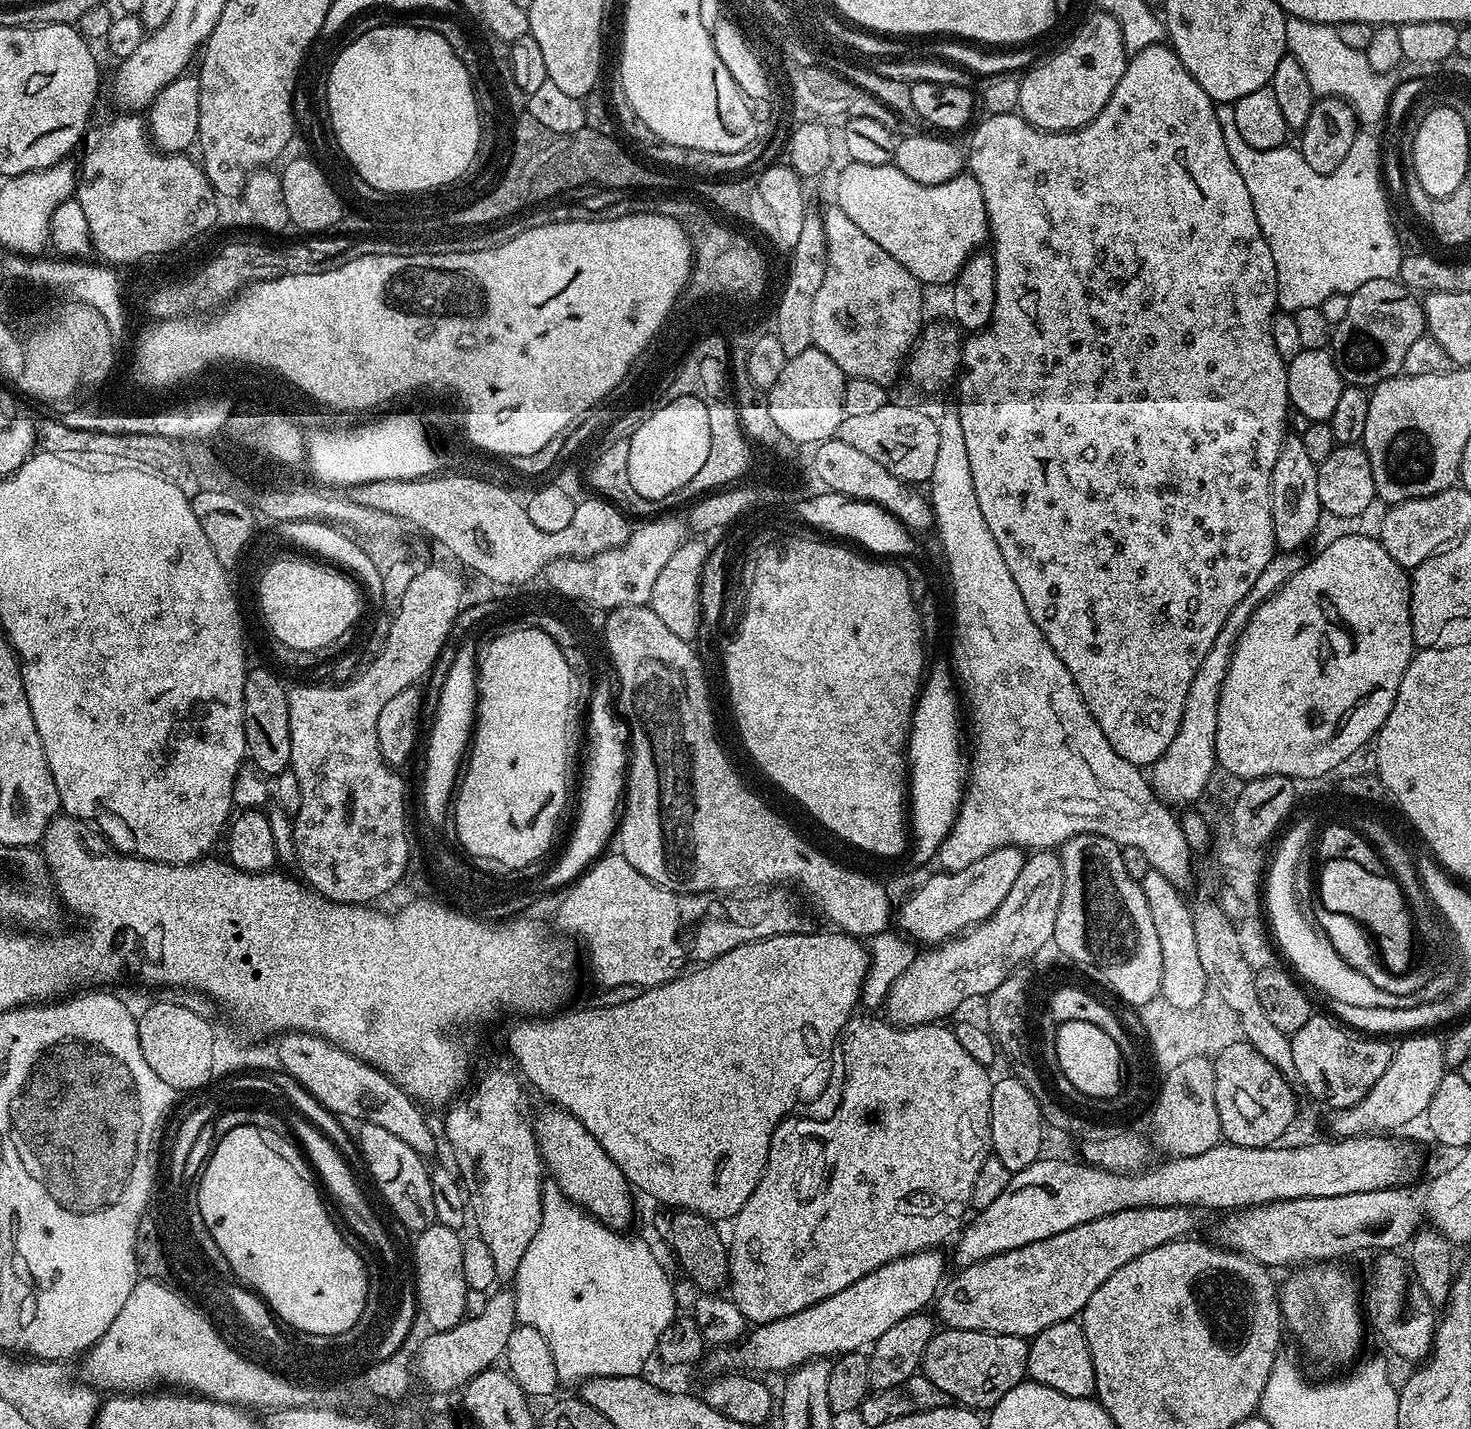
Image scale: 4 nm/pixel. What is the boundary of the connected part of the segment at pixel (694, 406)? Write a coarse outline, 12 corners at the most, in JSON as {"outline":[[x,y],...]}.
{"outline":[[703,402],[650,414],[626,441],[642,498],[683,493],[706,466]]}

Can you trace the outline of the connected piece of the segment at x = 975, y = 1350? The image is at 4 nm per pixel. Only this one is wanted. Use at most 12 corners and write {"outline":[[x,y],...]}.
{"outline":[[944,1328],[920,1367],[991,1410],[1028,1376],[1023,1336]]}

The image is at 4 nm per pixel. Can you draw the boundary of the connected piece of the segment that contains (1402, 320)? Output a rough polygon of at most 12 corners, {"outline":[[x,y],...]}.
{"outline":[[1399,279],[1350,293],[1330,351],[1345,385],[1401,375],[1425,336]]}

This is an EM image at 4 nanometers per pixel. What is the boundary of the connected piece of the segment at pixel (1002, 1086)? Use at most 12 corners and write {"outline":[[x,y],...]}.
{"outline":[[1017,1076],[990,1094],[991,1155],[1011,1172],[1042,1156],[1041,1101]]}

